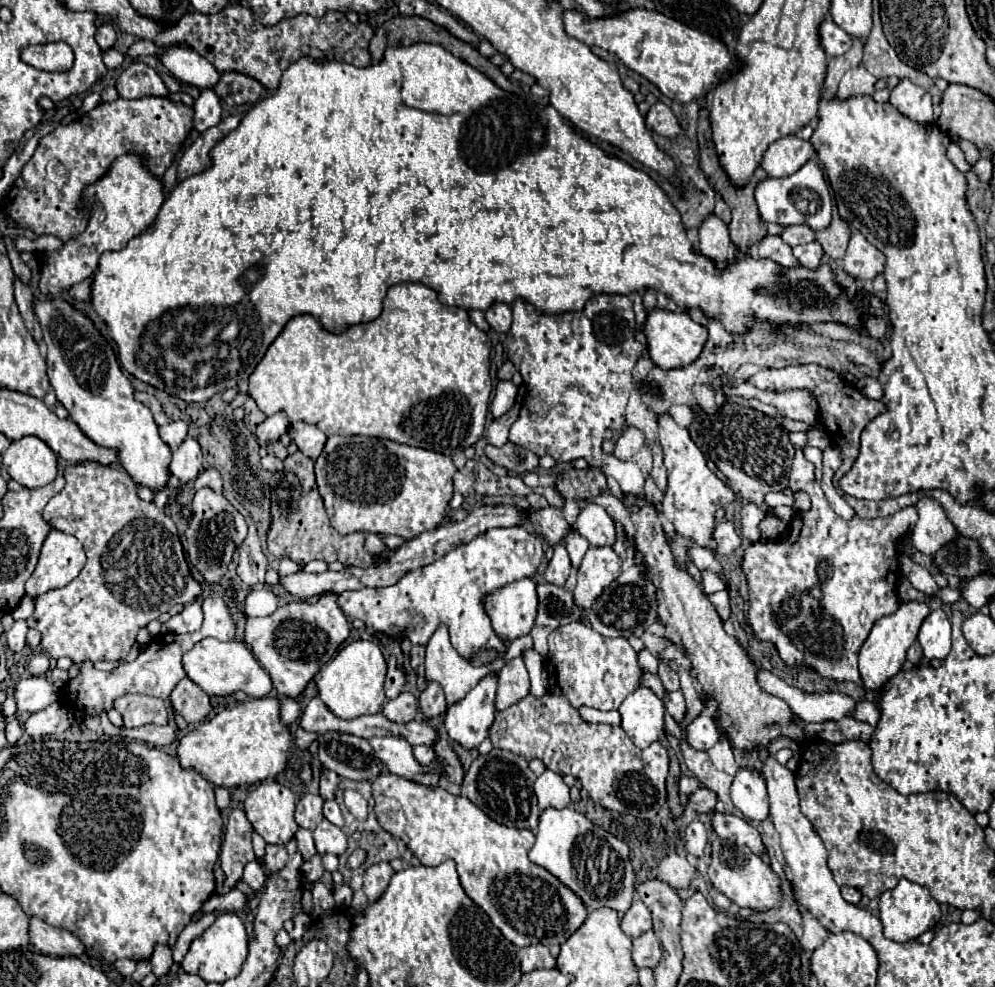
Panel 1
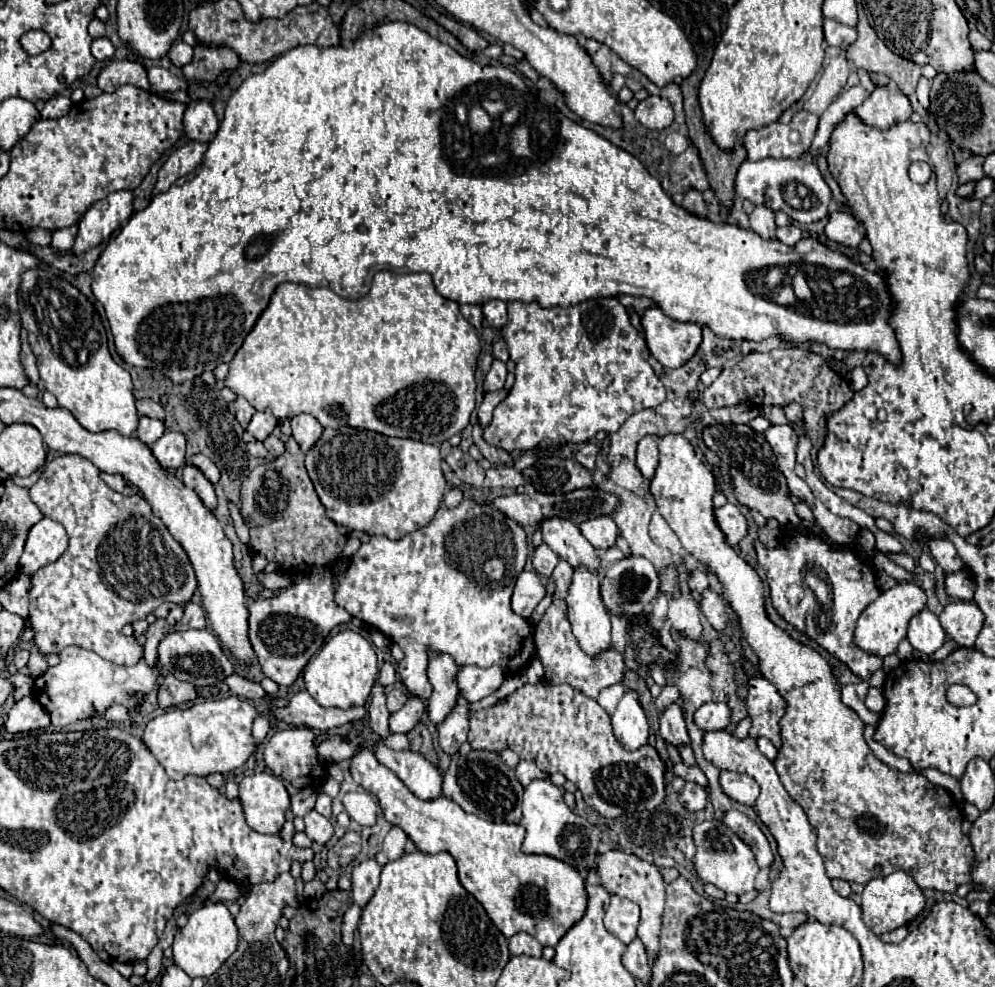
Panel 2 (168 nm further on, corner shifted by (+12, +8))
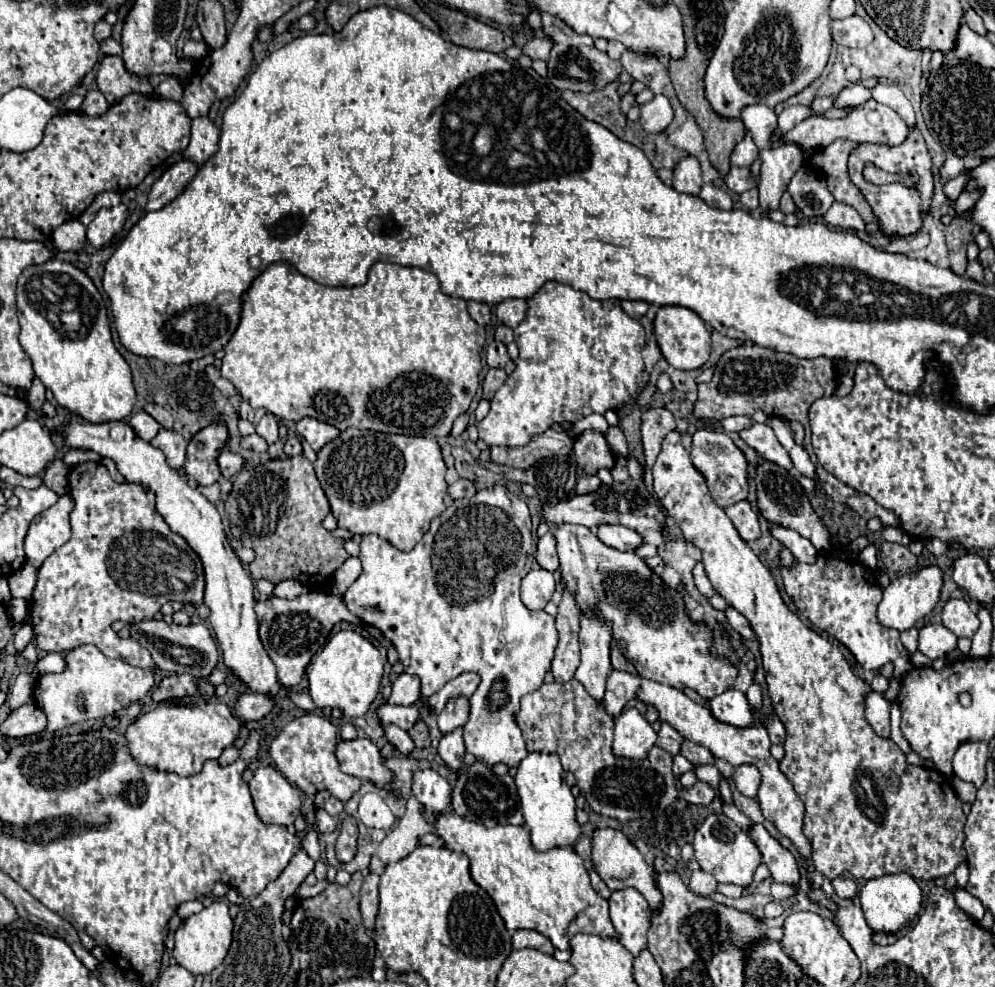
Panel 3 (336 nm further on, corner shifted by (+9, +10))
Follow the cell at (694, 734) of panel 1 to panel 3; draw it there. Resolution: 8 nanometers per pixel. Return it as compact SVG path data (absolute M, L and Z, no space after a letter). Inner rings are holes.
M728 688L726 692L714 696L710 700L710 710L716 720L738 726L738 728L746 728L746 726L754 724L752 706L750 706L746 694L736 688Z

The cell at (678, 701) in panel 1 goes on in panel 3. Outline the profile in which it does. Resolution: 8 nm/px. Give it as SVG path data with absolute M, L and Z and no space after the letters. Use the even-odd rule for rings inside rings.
M684 740L682 744L682 756L686 756L694 766L698 764L714 764L714 756L708 748L704 746L698 746L698 744L692 744L690 740Z

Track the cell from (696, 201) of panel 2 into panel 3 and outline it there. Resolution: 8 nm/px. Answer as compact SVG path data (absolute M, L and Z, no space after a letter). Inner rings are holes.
M686 156L674 166L672 188L676 188L678 192L696 196L700 192L702 184L704 182L702 182L702 172L700 172L700 162L694 156Z

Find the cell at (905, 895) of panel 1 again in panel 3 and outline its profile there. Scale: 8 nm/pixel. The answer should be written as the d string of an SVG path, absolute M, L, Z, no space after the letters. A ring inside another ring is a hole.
M886 874L882 878L868 880L866 886L860 892L860 902L862 902L862 912L868 922L868 926L874 932L898 932L902 926L912 922L916 914L920 912L922 906L922 890L918 882L910 874Z

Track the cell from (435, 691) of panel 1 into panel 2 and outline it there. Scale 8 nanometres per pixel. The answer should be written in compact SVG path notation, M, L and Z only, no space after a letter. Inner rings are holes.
M409 696L405 706L399 712L393 712L389 718L391 732L403 732L407 734L423 716L425 712L425 700L419 696Z

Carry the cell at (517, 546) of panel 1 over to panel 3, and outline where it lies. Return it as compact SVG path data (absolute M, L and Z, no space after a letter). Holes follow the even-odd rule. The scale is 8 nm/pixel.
M494 486L494 488L484 488L484 490L478 490L472 498L462 498L462 500L454 500L438 518L432 520L430 524L430 530L424 534L424 538L410 550L410 552L400 552L396 550L392 544L388 544L388 540L382 540L380 536L376 534L370 534L370 536L364 536L362 542L360 542L360 560L362 560L362 574L352 582L352 586L346 590L344 594L344 602L348 606L348 610L352 614L356 614L362 622L378 628L396 648L398 656L400 656L400 662L404 666L404 672L408 674L416 674L420 680L422 680L422 696L432 696L434 692L438 692L446 682L450 682L452 678L464 674L464 672L476 672L480 676L480 686L476 688L476 692L468 698L470 702L470 718L468 722L464 724L464 742L466 742L466 752L474 754L478 762L484 762L486 766L494 766L498 762L504 762L506 766L510 768L516 768L516 764L520 764L520 760L528 754L526 752L526 744L524 744L524 738L522 738L522 730L520 726L516 724L516 714L520 710L520 700L522 696L538 690L542 684L544 684L544 676L546 672L550 670L552 666L552 660L554 660L554 650L558 646L558 630L554 626L556 618L546 614L544 610L528 610L522 600L520 600L520 580L530 572L532 568L532 538L530 538L530 510L526 506L524 500L520 500L518 496L510 494L506 486ZM496 678L504 678L506 680L506 692L510 696L508 704L502 706L500 710L488 710L488 692L490 692L490 684L496 680Z

